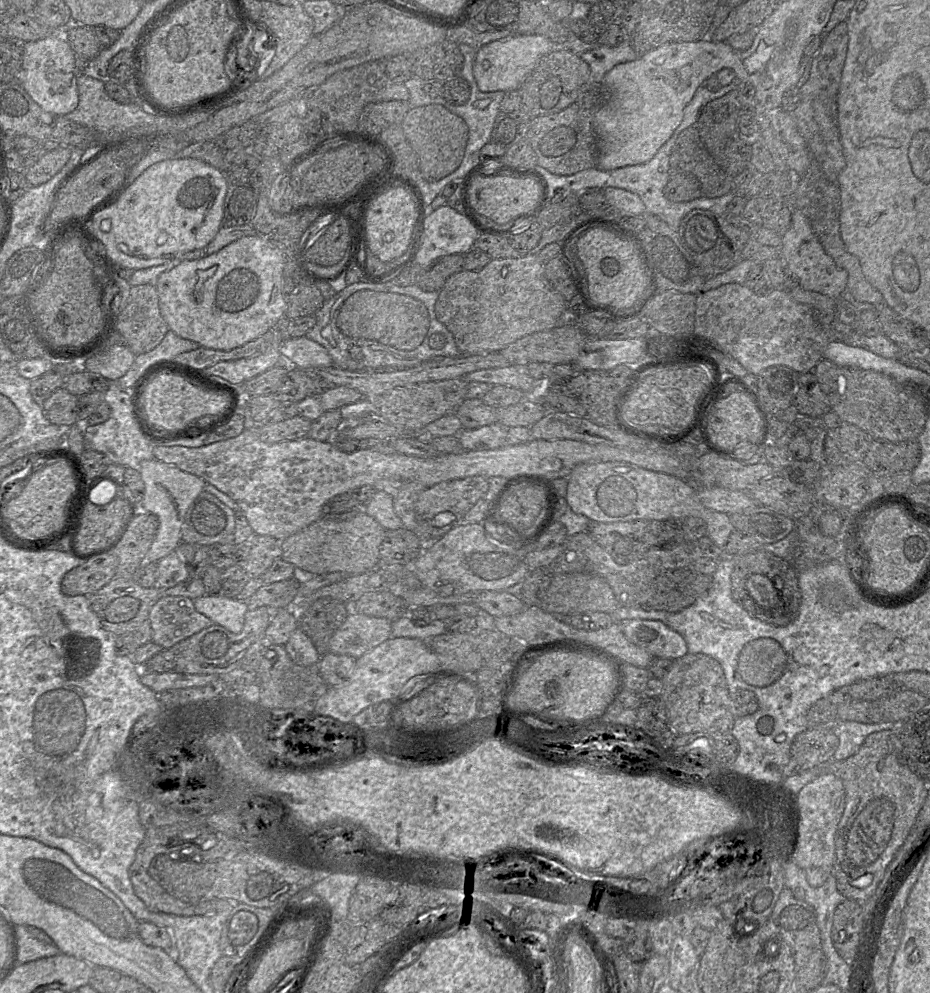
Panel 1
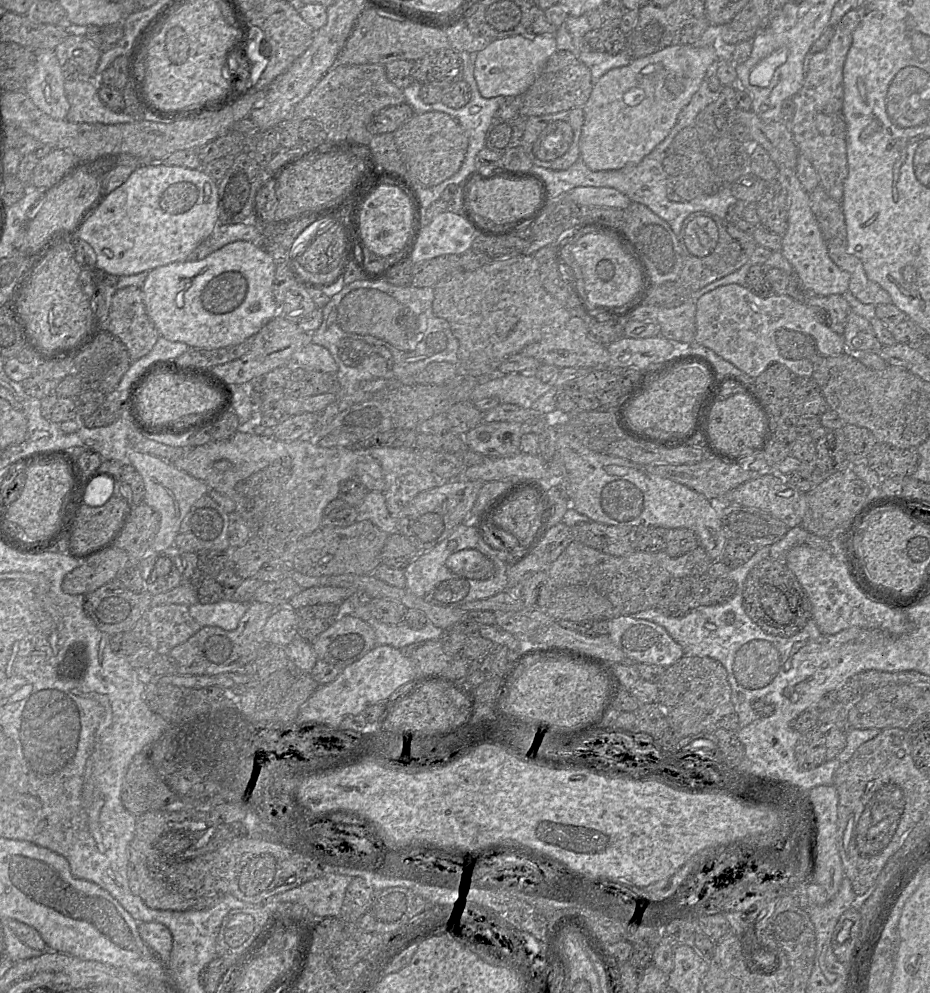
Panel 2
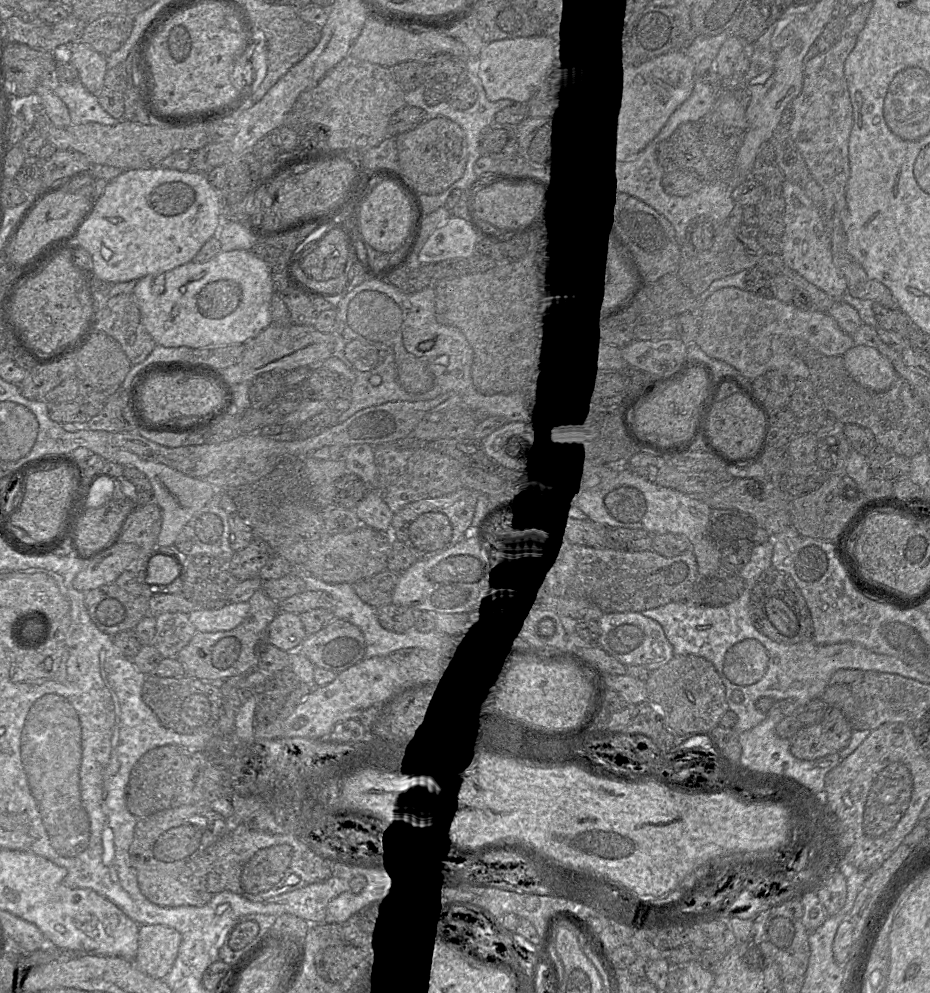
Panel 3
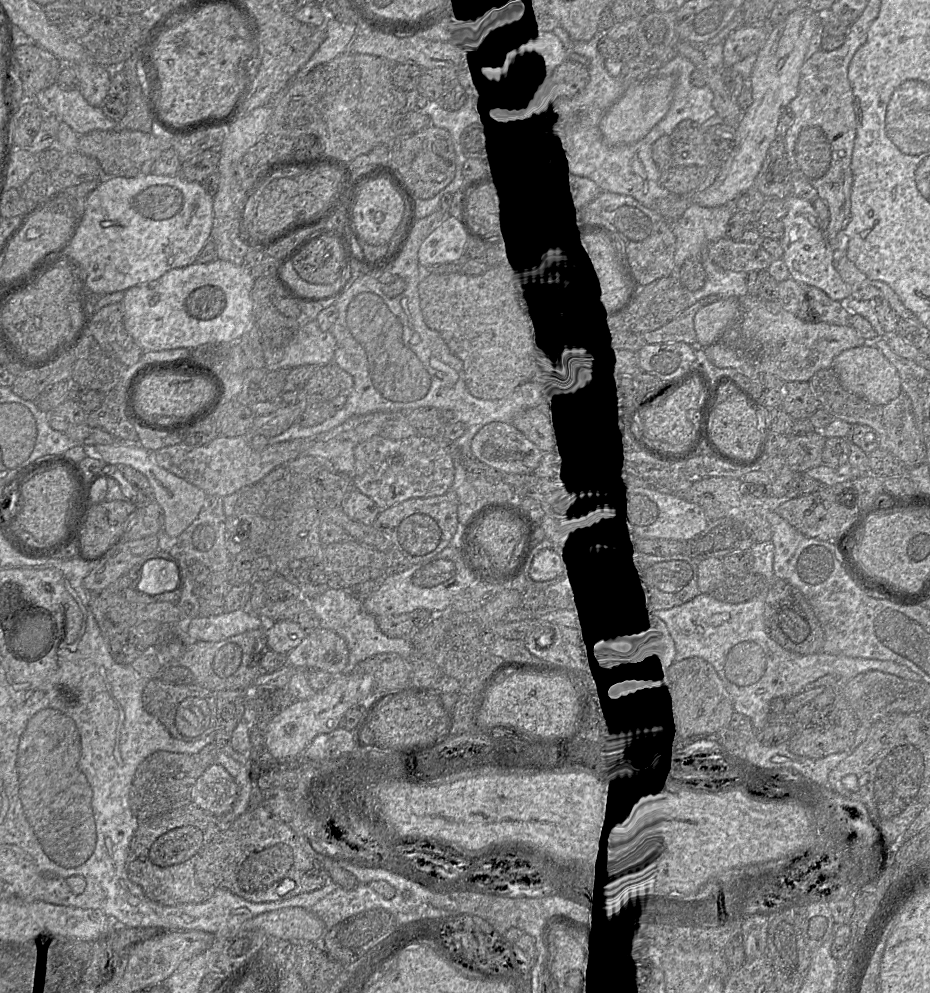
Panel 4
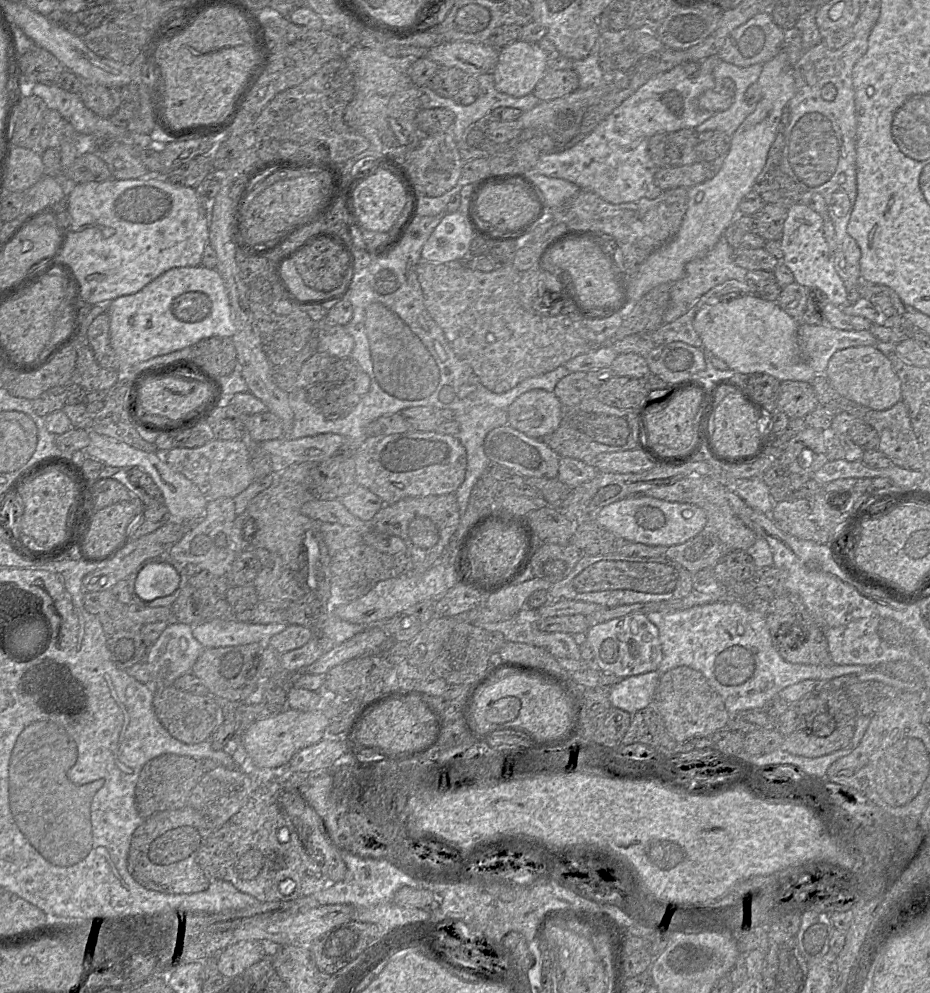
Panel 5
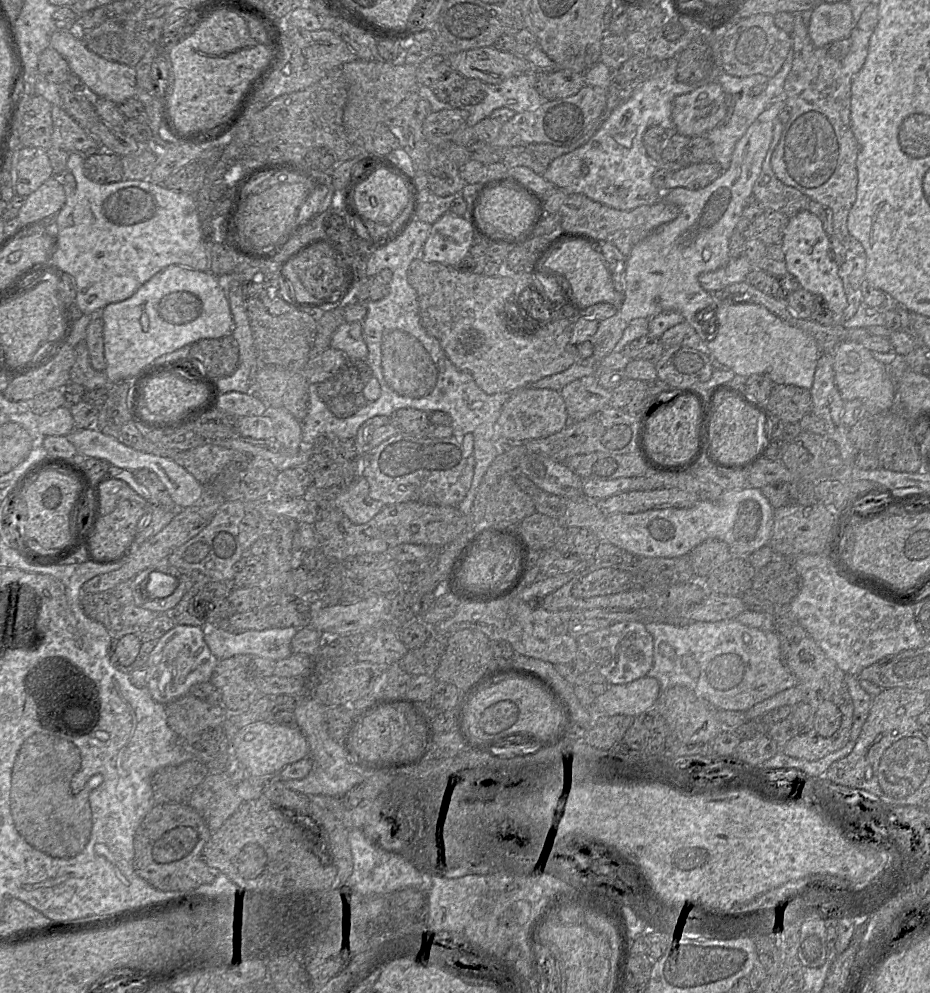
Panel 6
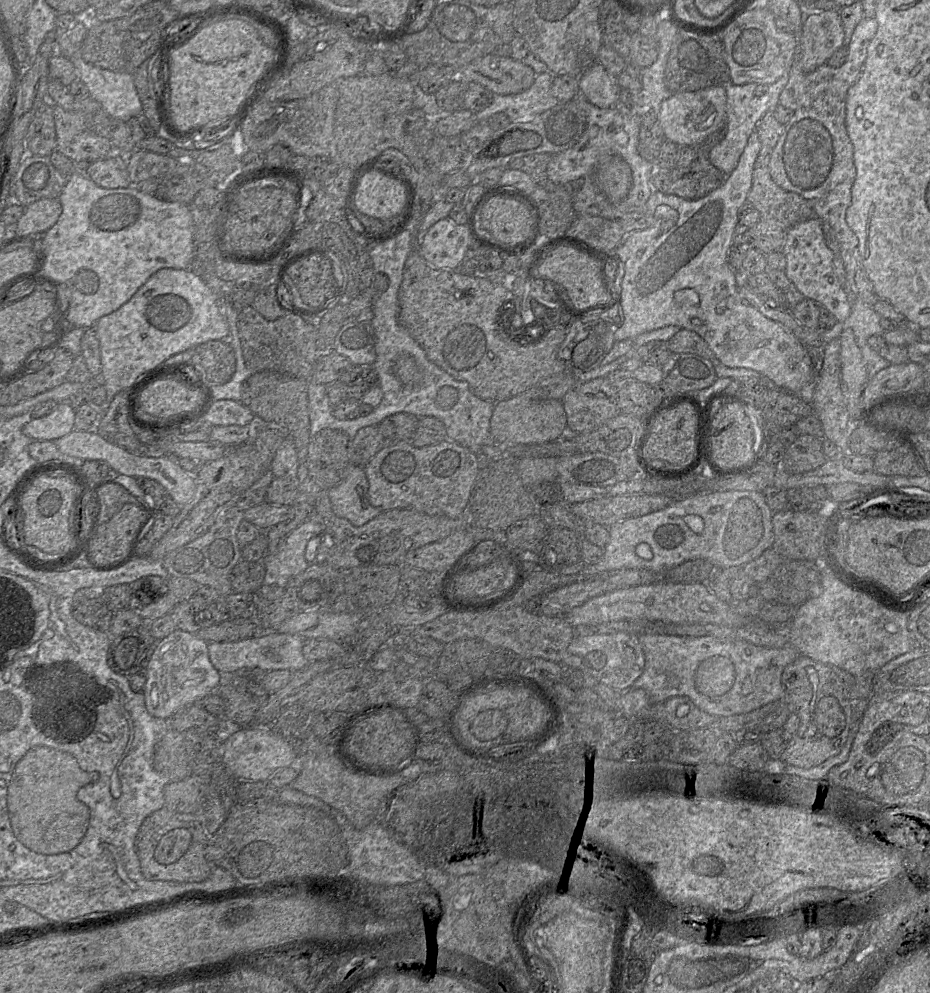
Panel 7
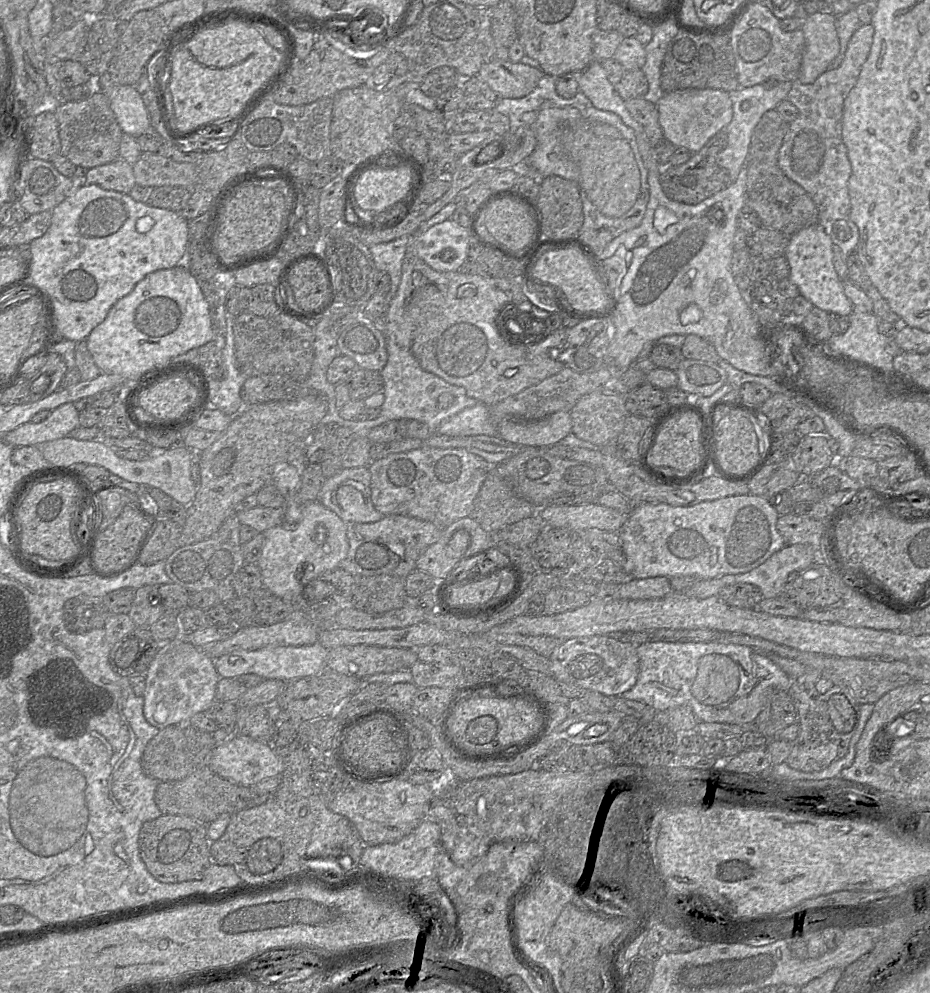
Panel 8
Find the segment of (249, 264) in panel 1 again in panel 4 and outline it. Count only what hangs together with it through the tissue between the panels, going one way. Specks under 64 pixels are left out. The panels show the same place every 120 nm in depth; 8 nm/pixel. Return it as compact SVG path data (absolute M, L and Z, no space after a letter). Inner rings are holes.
M216 259L171 269L154 282L125 290L120 302L124 327L143 351L235 343L255 328L251 299L254 282L240 261Z

